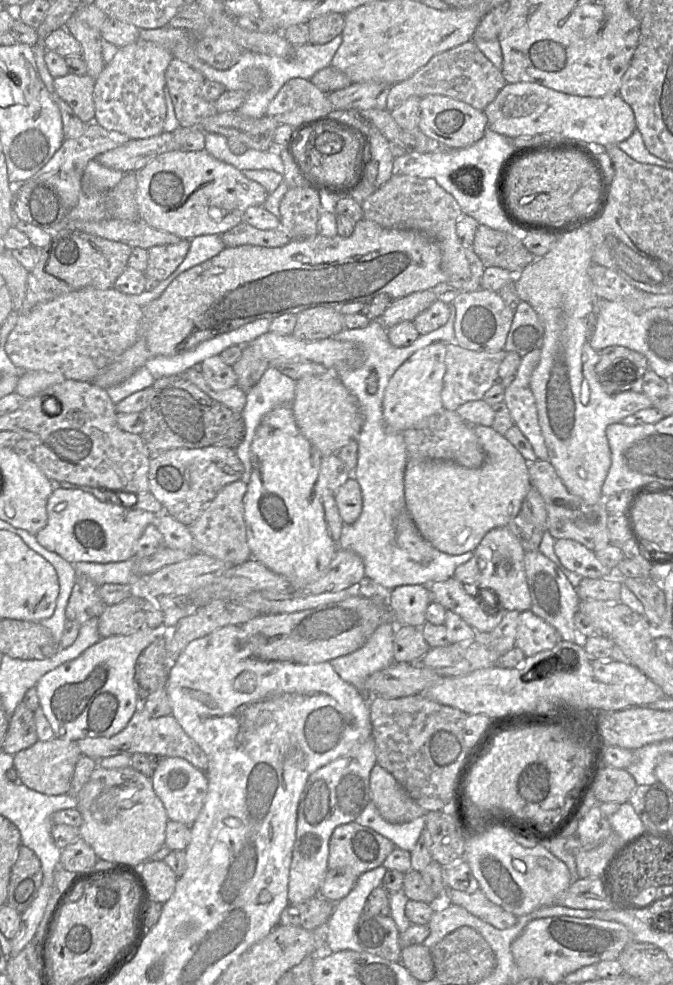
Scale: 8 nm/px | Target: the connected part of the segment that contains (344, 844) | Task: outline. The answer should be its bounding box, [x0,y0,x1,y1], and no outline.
[328,822,395,877]

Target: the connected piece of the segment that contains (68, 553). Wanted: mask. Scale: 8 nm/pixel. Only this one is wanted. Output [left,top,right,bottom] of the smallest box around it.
[35,488,156,564]

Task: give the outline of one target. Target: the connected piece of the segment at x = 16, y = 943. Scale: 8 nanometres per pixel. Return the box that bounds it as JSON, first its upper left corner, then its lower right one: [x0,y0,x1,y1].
[11,875,54,955]

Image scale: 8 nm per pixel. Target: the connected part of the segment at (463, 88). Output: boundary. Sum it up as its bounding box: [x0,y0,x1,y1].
[386,40,506,111]

